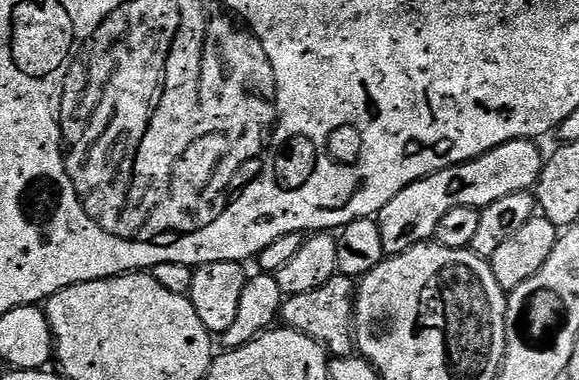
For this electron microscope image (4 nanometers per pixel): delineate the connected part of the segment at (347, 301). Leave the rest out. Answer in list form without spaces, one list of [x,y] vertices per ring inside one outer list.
[[[340,275],[327,279],[323,287],[315,291],[303,291],[303,295],[286,296],[281,302],[279,321],[284,328],[298,329],[311,339],[315,339],[333,357],[348,357],[354,352],[353,302],[355,300],[355,281],[352,277]]]

